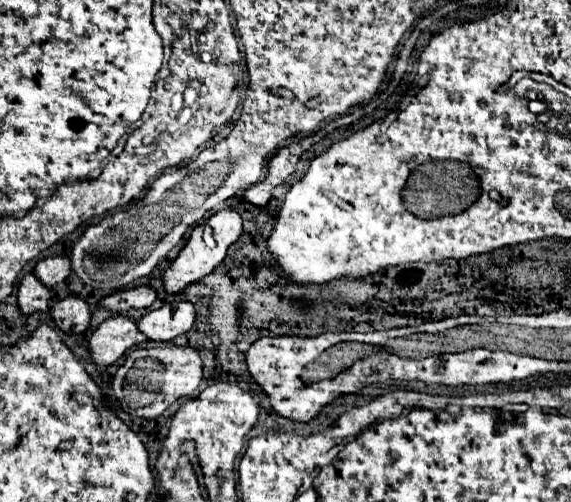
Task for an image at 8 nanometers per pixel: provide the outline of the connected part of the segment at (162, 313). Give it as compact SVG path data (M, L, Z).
M175 300L165 302L161 308L147 312L139 322L139 330L149 338L157 342L169 342L179 334L185 334L197 318L195 304L189 300Z

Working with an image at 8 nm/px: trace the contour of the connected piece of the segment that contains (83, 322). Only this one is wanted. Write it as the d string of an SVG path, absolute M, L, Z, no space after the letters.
M67 296L51 306L55 324L69 334L81 334L91 324L91 306L81 296Z

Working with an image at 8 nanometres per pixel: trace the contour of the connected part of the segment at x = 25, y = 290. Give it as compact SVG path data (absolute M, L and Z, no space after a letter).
M29 272L19 284L17 300L23 314L31 314L37 310L45 312L51 306L51 290L45 284L41 284L41 280L33 272Z

